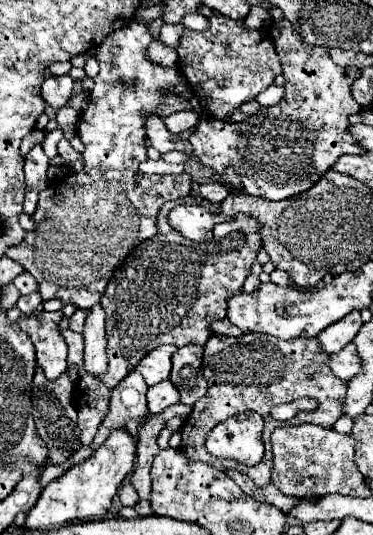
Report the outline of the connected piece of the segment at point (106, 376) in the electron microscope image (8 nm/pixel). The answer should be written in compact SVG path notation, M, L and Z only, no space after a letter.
M167 201L157 215L157 235L139 243L131 255L113 273L105 295L101 297L103 309L109 319L107 333L107 361L109 367L103 375L91 375L83 367L83 335L75 335L71 329L63 331L69 345L71 367L79 371L79 379L73 387L73 405L79 415L79 443L87 447L99 423L109 411L109 395L113 387L125 379L137 363L157 349L159 345L171 343L175 347L185 347L195 343L203 347L213 333L211 323L227 317L227 301L241 293L243 281L251 273L251 265L257 259L263 239L259 235L259 223L255 217L237 215L237 219L219 223L217 241L193 243L183 239L167 223L167 213L179 205L177 201Z

